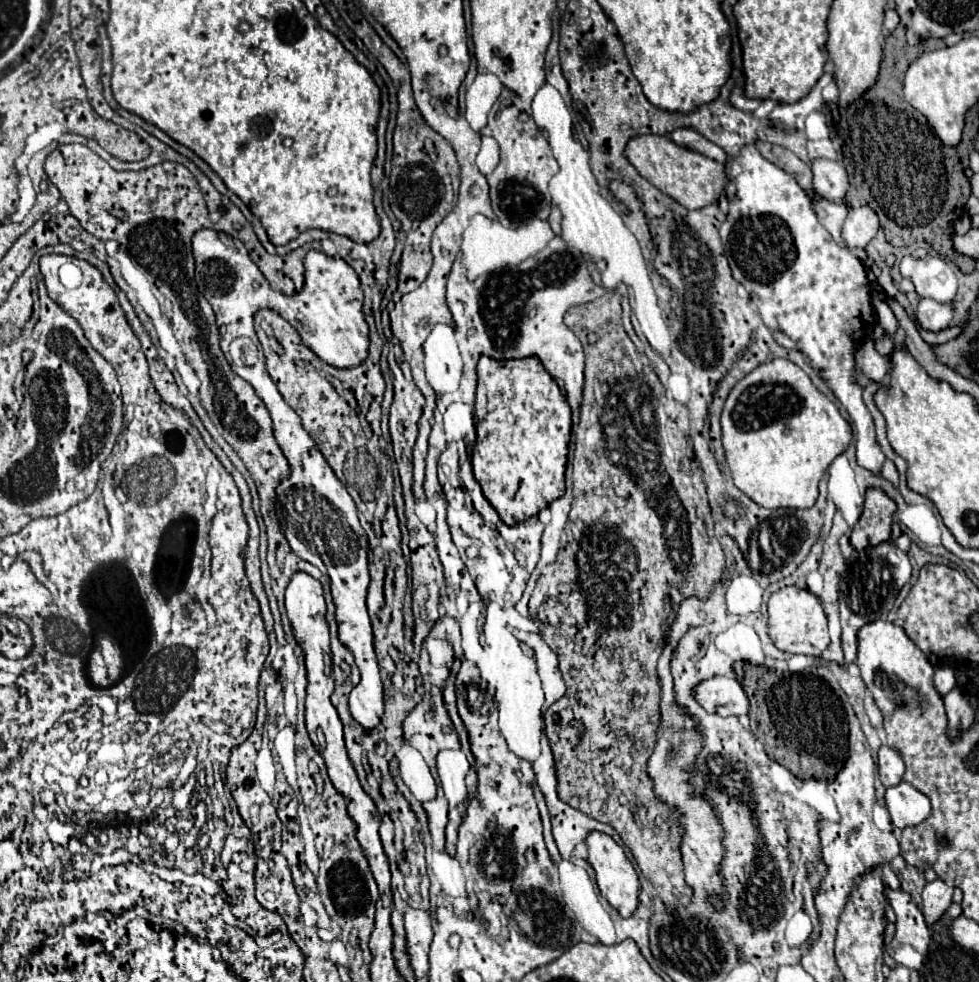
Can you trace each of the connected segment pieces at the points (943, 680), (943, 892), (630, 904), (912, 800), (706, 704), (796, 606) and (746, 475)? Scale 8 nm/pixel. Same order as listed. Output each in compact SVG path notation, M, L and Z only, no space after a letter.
M941 667L935 671L935 689L941 697L945 697L955 687L955 675L951 667Z
M935 879L925 885L925 889L923 889L923 915L929 925L933 921L937 921L947 911L947 907L951 905L951 895L953 895L953 889L947 887L941 879Z
M599 831L589 833L587 839L585 839L585 845L587 845L587 851L589 851L587 861L595 871L595 879L597 879L597 887L599 887L601 895L609 901L611 907L615 907L619 911L621 917L629 917L639 903L639 899L637 899L639 881L637 881L637 873L635 873L631 861L623 853L623 849L605 833L599 833Z
M905 781L885 789L885 805L889 809L893 825L899 829L919 825L931 813L929 799Z
M733 675L703 679L701 683L697 683L697 687L693 687L693 695L707 713L729 717L747 715L749 711L747 695Z
M783 587L769 599L769 637L775 647L787 653L803 653L819 657L829 647L827 617L815 595L799 587Z
M787 359L761 363L731 389L723 407L721 427L725 457L735 485L757 505L767 509L813 507L819 495L819 481L823 479L827 467L849 447L853 439L851 425L841 417L839 409L813 385L809 375L801 367Z

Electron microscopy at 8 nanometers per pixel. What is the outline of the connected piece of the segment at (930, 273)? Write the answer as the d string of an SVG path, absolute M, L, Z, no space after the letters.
M905 255L901 259L901 275L913 281L915 291L921 297L949 303L957 295L955 273L937 255L925 255L921 259L917 259L915 255Z

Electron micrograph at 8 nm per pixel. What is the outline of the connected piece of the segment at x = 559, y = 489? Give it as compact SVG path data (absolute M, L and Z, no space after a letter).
M481 357L477 363L477 441L473 447L473 473L485 499L493 505L505 525L523 523L535 517L551 501L565 493L565 465L567 445L571 435L571 409L565 395L559 391L551 375L545 371L537 357L517 361L495 361Z

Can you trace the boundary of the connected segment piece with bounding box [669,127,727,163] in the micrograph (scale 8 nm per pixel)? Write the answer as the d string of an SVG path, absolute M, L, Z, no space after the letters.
M683 127L683 129L675 129L675 131L669 133L669 139L675 141L677 145L681 145L681 147L687 147L687 149L691 149L691 151L697 151L697 153L709 157L709 159L719 161L719 163L725 163L725 159L727 159L725 151L723 151L721 147L713 145L711 141L707 141L707 139L705 139L703 135L699 135L695 129L685 129L685 127Z

